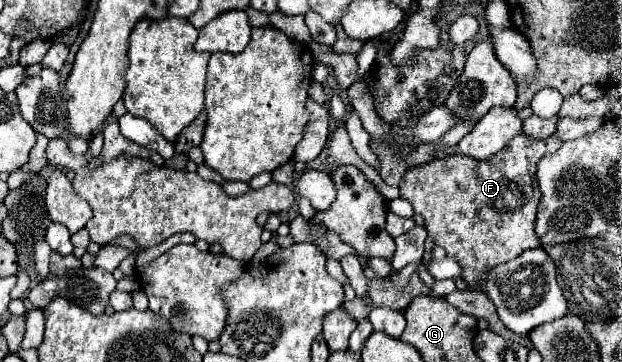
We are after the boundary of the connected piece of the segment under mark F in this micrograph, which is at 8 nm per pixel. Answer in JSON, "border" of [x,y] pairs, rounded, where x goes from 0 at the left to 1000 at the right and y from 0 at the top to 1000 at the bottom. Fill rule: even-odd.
{"border":[[[842,370],[830,376],[814,414],[804,414],[794,436],[768,448],[752,431],[720,431],[717,442],[695,442],[682,459],[659,464],[643,503],[643,547],[656,552],[669,591],[682,597],[685,635],[698,657],[698,674],[717,691],[717,707],[727,707],[743,740],[743,773],[756,801],[775,807],[775,768],[794,746],[794,735],[814,729],[842,691],[868,680],[868,663],[859,641],[862,569],[868,558],[868,525],[862,503],[862,459],[871,431],[894,420],[904,392],[887,370],[878,387],[859,387]]]}

